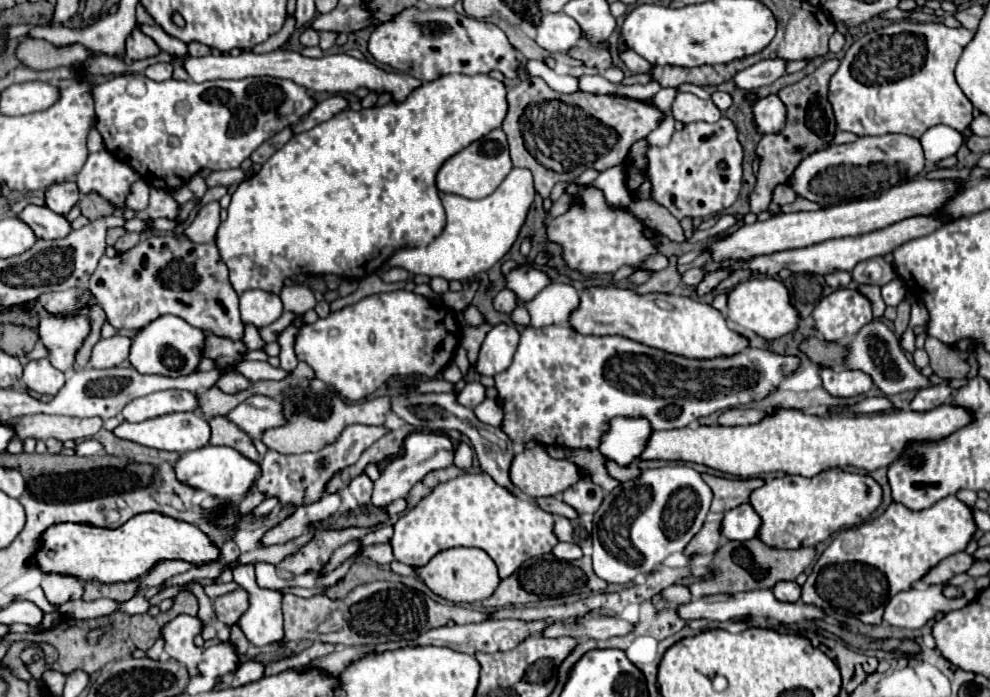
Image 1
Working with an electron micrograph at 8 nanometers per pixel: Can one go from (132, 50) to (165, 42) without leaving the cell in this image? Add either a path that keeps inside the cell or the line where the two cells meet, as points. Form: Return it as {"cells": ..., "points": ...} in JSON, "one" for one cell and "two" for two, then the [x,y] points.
{"cells":"two","points":[[138,27],[147,36],[153,38],[153,40],[155,40],[155,42],[157,43],[157,46],[159,46],[159,48],[162,51]]}

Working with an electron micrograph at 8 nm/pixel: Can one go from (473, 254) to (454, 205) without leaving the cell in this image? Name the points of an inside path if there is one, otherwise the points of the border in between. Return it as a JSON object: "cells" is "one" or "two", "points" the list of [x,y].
{"cells":"one","points":[[474,253]]}

